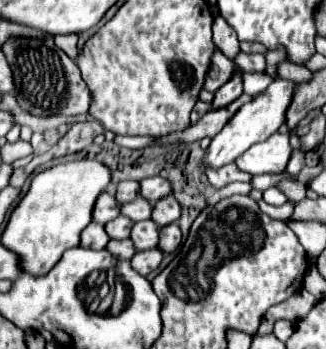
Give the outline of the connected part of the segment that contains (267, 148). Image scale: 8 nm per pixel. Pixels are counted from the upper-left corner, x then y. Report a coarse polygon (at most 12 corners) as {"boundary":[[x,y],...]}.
{"boundary":[[289,135],[249,147],[235,165],[249,173],[283,173]]}

